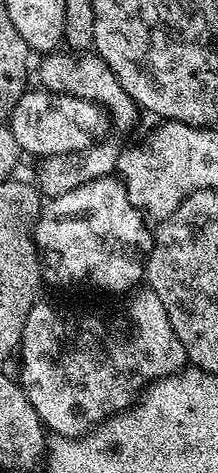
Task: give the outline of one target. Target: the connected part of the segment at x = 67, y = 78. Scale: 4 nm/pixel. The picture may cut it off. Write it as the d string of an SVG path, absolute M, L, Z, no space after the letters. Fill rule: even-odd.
M58 50L40 57L41 69L36 69L35 76L41 79L40 84L44 89L51 92L60 92L67 96L78 96L84 100L91 100L94 104L100 104L107 113L108 119L117 128L129 128L137 120L139 109L137 103L123 90L119 78L96 54L74 55L69 50Z

